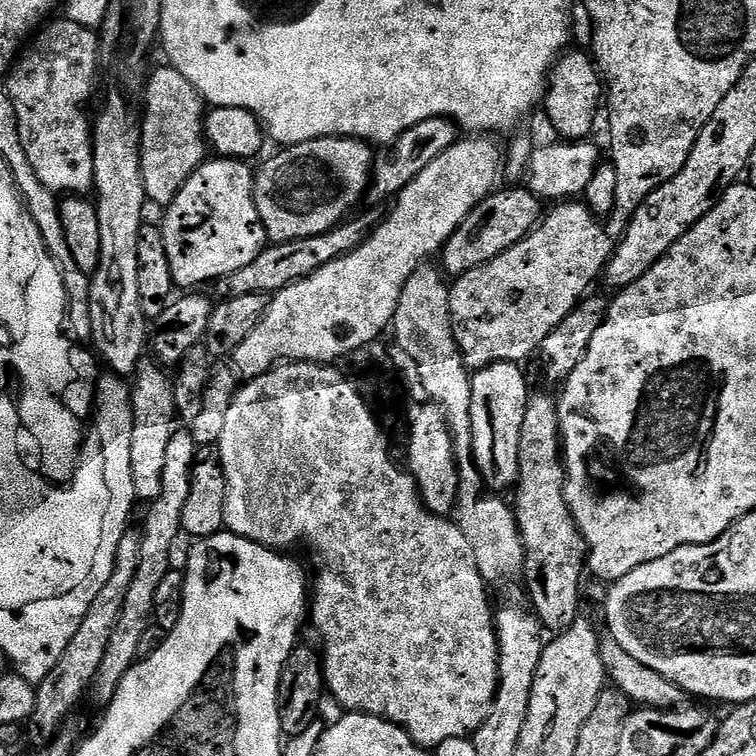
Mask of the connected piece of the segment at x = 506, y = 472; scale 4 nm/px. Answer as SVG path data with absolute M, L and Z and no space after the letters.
M494 363L472 376L471 398L478 402L478 423L472 437L475 462L485 484L494 492L511 489L519 479L522 423L530 398L522 369L520 364Z

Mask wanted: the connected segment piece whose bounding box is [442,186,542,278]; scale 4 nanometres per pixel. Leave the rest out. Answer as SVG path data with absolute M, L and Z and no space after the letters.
M526 186L504 188L493 191L491 196L478 205L471 214L454 230L454 234L444 243L442 268L449 277L464 276L479 264L490 262L501 256L510 246L522 242L531 234L542 219L542 200Z

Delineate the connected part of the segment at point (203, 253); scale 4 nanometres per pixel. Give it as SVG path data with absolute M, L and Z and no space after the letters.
M208 158L200 168L190 174L190 178L178 190L174 202L167 205L162 223L164 241L166 242L166 258L170 258L170 274L172 283L180 290L196 290L199 284L212 280L215 276L227 278L233 276L238 270L250 266L254 258L264 251L266 237L264 227L258 214L258 206L254 198L253 169L242 160L229 160L227 158Z

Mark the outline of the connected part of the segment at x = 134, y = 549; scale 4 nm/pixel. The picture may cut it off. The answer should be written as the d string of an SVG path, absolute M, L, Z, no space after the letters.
M129 530L122 534L122 542L118 542L118 554L114 562L114 570L110 574L110 582L106 582L106 586L102 586L102 594L98 594L98 598L94 598L90 610L86 610L86 618L82 618L82 626L78 626L74 638L70 638L66 650L62 653L62 658L58 658L58 663L54 665L54 670L50 670L50 674L46 674L46 678L39 681L30 727L36 731L40 742L47 742L55 738L57 732L65 727L64 719L79 706L83 696L85 699L89 695L99 666L102 664L102 658L105 657L106 648L110 643L111 631L118 622L122 604L137 573L141 549L139 531Z

